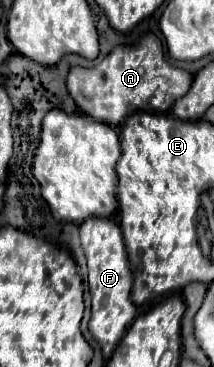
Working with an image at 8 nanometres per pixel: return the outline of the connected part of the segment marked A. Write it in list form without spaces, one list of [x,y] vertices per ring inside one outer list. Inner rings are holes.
[[[147,34],[133,46],[115,46],[99,66],[73,66],[67,76],[67,90],[81,112],[93,116],[99,122],[117,126],[125,120],[127,114],[137,110],[167,112],[179,96],[185,96],[185,92],[189,92],[191,82],[193,76],[189,72],[165,60],[161,40],[155,34]]]

